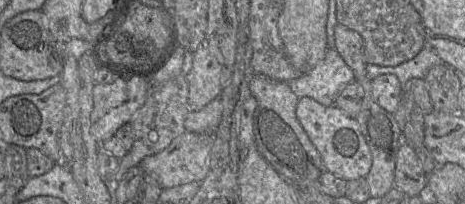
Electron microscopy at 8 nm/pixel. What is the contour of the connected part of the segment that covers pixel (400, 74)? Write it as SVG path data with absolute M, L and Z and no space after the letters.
M426 43L422 50L407 62L395 67L381 67L368 64L366 72L368 78L371 80L385 74L395 75L399 79L402 87L404 87L411 79L424 79L429 69L439 64L443 64L442 59L437 55L436 51Z

